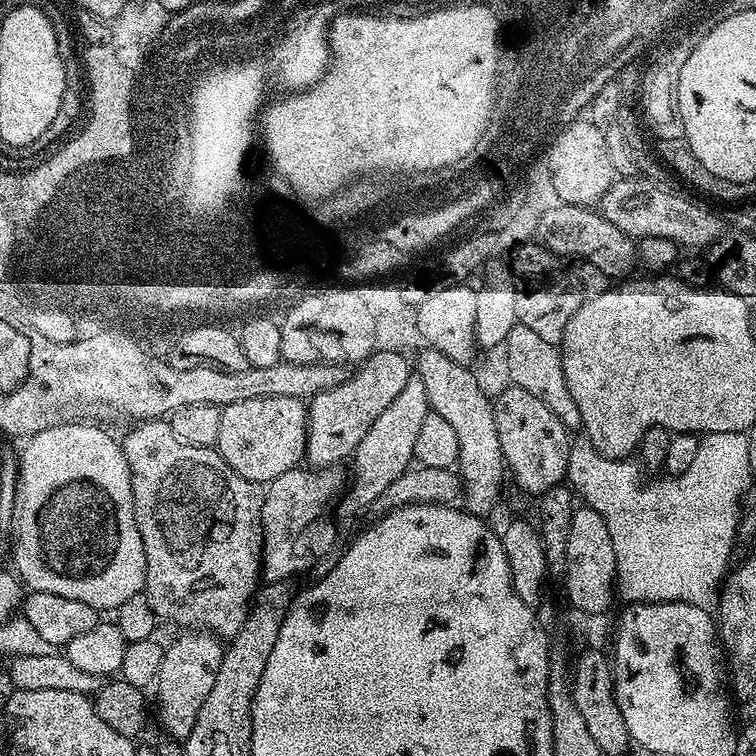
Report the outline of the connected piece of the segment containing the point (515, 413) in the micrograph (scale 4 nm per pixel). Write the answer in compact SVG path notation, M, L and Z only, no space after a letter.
M507 386L501 390L492 400L494 410L494 426L498 426L498 442L502 446L502 454L507 471L516 479L516 484L524 492L529 492L533 498L545 496L550 490L561 487L568 479L568 459L570 458L569 429L554 418L554 414L544 405L541 400L534 398L530 390L522 390L515 386Z

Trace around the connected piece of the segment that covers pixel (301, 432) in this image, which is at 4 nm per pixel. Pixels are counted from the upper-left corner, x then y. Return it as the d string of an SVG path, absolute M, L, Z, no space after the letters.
M246 398L246 402L234 402L220 409L222 422L218 426L218 438L214 445L225 462L242 478L264 486L269 480L286 474L305 459L304 447L308 437L308 410L305 401L298 398Z

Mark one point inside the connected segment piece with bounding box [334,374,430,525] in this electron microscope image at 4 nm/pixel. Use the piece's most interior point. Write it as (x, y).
(387, 451)

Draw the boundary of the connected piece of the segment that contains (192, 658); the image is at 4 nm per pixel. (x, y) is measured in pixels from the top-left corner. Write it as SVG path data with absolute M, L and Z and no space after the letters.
M196 630L191 634L180 634L184 636L180 636L176 641L173 642L172 645L167 645L164 648L164 657L162 658L162 662L160 663L160 669L158 670L158 674L156 675L156 679L154 681L154 689L156 688L156 700L154 696L154 704L160 707L160 724L165 728L167 735L171 737L173 740L183 741L190 734L190 730L194 730L194 722L198 719L198 710L202 710L202 702L206 702L206 698L210 695L210 689L214 686L214 674L218 674L218 666L222 666L222 658L224 657L225 645L221 643L217 637L203 631Z

